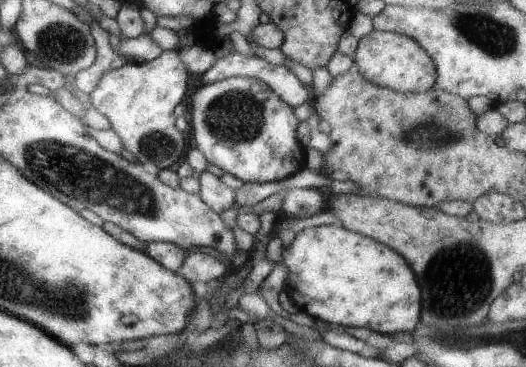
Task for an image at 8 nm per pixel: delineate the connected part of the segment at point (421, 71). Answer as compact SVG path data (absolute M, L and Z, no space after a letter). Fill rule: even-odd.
M371 30L358 39L352 60L354 70L377 87L419 93L432 88L435 83L435 64L431 57L413 39L398 33Z

